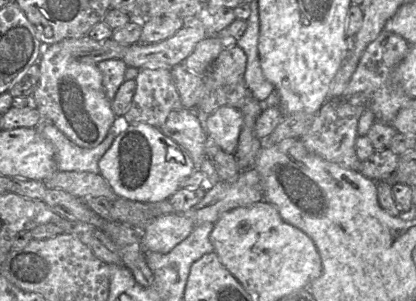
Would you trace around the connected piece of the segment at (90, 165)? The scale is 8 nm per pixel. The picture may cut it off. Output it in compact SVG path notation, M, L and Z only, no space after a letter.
M117 116L106 138L94 148L82 148L76 145L54 124L44 119L35 129L52 144L57 170L99 174L99 160L115 138L127 128L128 123L124 116Z

